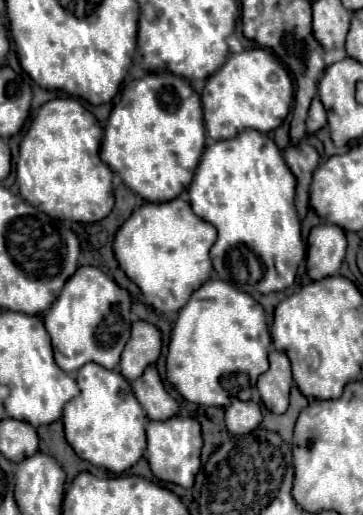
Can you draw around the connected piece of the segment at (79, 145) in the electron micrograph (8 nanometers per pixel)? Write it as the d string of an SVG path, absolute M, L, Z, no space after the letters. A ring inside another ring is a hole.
M58 97L44 103L20 143L16 179L20 195L54 219L94 223L104 219L112 205L113 171L98 157L102 127L76 99Z

